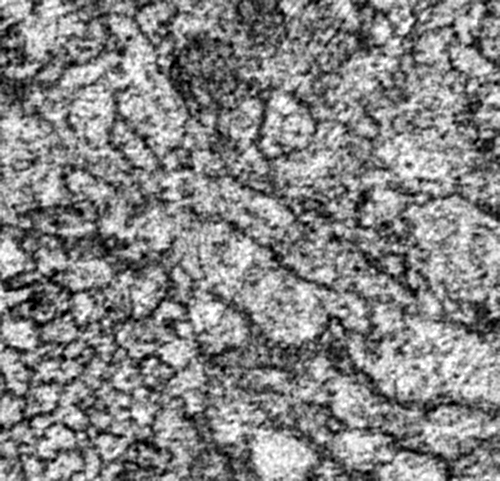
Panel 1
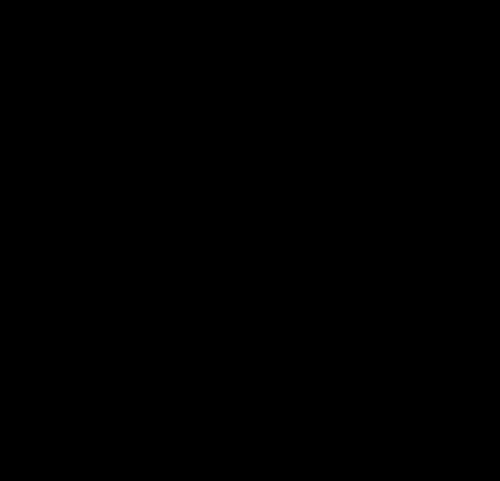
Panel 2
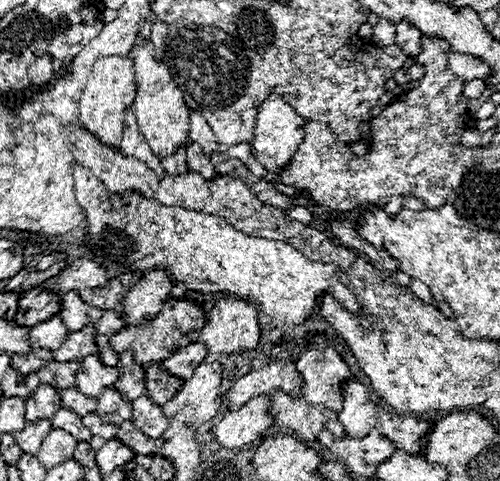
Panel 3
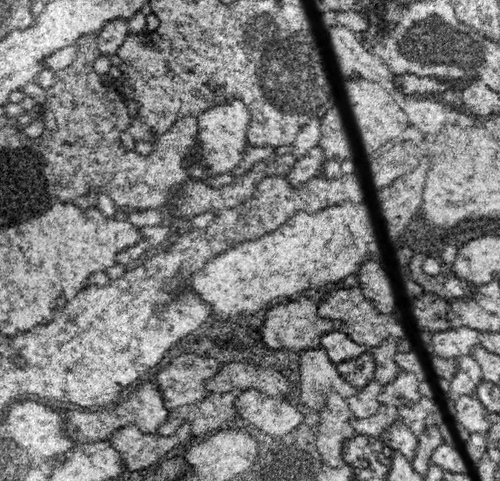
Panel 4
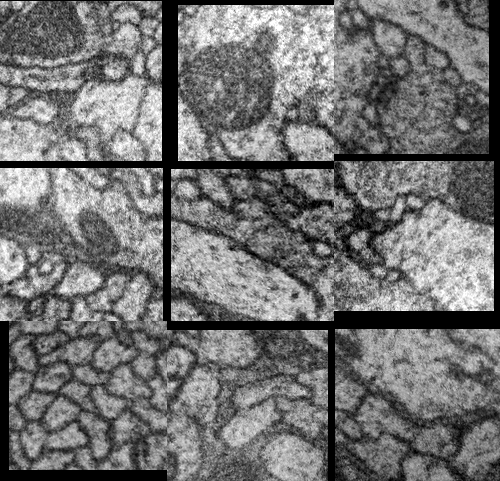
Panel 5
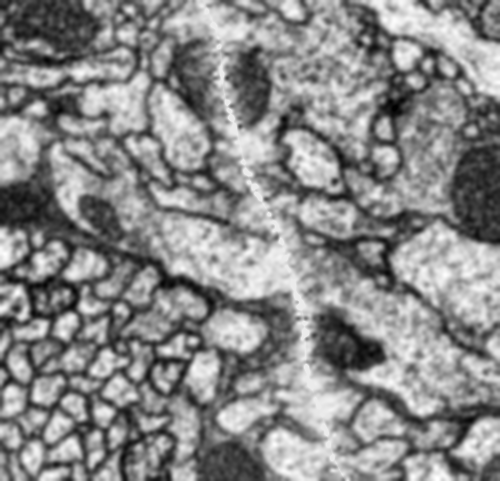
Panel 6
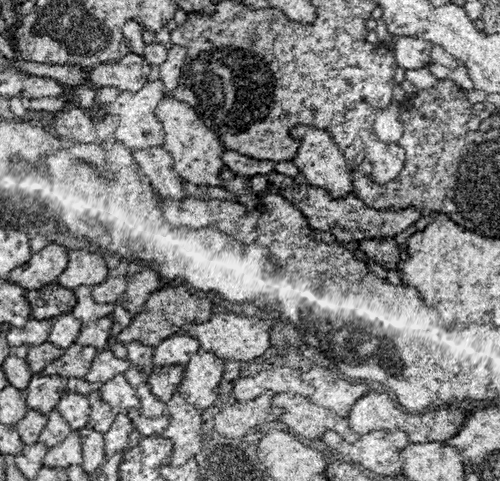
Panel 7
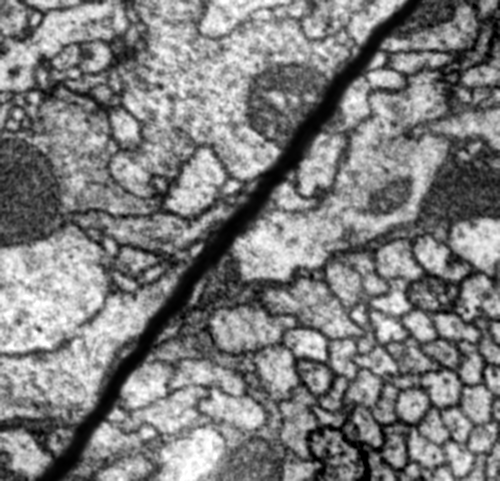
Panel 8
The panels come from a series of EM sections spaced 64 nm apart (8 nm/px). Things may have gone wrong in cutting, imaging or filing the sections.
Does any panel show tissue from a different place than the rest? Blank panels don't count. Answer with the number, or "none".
none

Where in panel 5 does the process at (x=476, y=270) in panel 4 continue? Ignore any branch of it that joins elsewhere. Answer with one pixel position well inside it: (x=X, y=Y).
(x=0, y=260)

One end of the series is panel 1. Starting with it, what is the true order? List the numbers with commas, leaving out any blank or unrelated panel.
1, 3, 4, 5, 6, 7, 8

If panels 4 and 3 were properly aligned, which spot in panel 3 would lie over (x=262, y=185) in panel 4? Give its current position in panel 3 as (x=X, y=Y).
(x=245, y=187)

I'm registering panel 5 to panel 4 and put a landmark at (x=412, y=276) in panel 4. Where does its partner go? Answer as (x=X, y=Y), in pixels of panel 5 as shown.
(x=60, y=276)

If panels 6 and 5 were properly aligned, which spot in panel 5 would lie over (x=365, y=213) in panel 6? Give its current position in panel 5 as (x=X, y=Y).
(x=362, y=204)

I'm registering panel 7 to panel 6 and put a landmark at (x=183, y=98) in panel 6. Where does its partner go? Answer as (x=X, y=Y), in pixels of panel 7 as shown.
(x=190, y=107)

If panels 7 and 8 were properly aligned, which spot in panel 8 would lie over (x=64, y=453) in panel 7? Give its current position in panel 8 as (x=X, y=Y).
(x=426, y=451)

